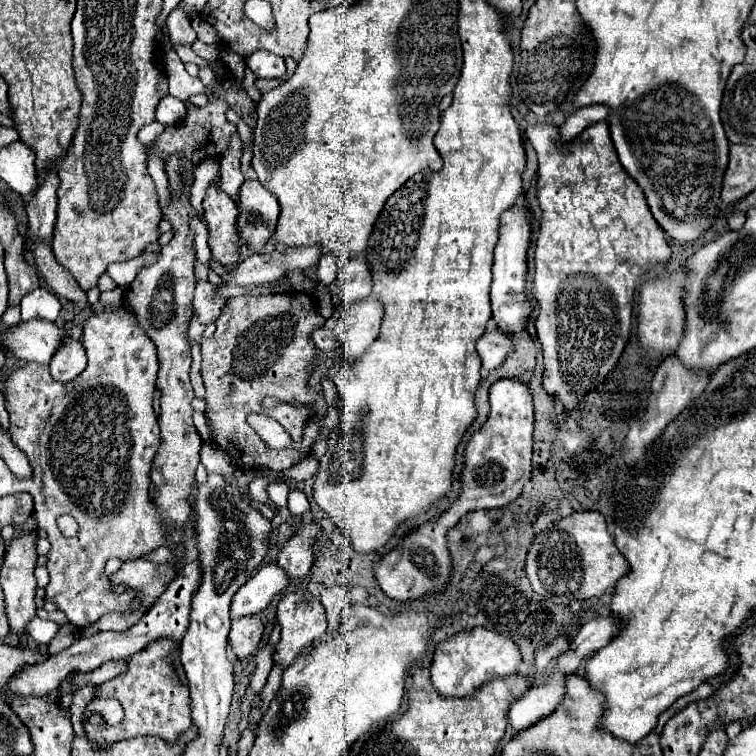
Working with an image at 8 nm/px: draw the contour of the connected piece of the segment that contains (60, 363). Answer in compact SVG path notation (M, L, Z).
M64 336L60 348L56 350L56 356L52 356L50 372L56 380L70 382L78 374L84 372L86 362L88 360L86 360L86 352L84 352L82 342L74 336Z

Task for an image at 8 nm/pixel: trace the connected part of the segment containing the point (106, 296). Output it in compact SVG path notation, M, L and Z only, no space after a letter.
M115 288L111 291L104 291L100 293L99 301L106 305L118 306L120 305L125 296L125 290Z

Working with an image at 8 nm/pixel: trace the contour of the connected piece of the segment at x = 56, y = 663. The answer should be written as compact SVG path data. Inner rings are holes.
M190 562L186 564L180 574L176 576L176 580L166 588L166 592L156 600L156 604L140 618L140 622L136 622L132 628L124 630L124 632L100 632L96 636L90 638L78 638L66 652L60 652L58 656L50 656L46 662L42 664L34 664L28 668L22 668L6 686L10 696L44 696L52 690L56 690L60 686L60 682L72 672L72 670L80 670L80 672L90 672L94 668L98 668L100 664L108 662L108 660L120 660L120 658L128 658L140 650L144 650L150 642L160 640L160 638L170 638L170 640L178 640L178 644L182 642L188 624L190 624L190 602L192 596L196 594L196 588L200 586L202 580L202 568L200 562Z

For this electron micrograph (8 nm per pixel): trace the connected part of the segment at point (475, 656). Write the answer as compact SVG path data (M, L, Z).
M472 628L458 632L446 638L444 642L436 644L430 672L432 672L434 688L440 690L444 696L468 696L490 678L516 674L520 664L522 664L522 656L512 640L486 628Z

